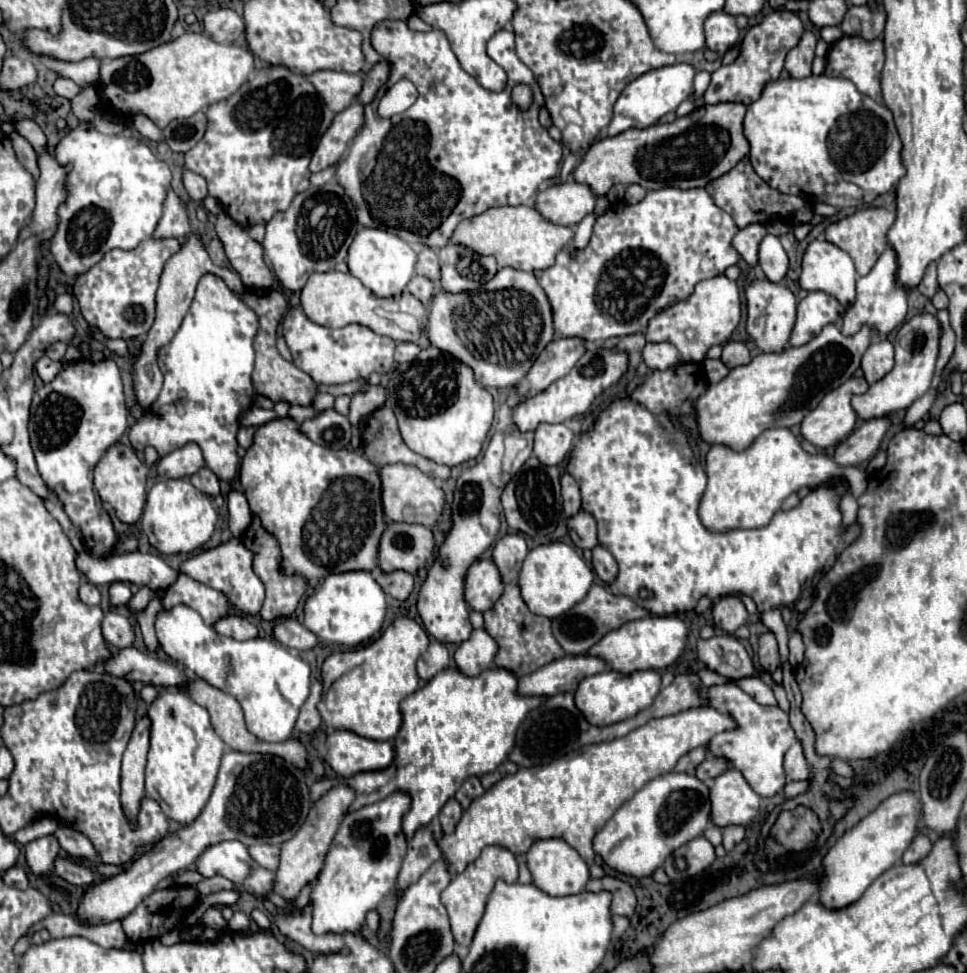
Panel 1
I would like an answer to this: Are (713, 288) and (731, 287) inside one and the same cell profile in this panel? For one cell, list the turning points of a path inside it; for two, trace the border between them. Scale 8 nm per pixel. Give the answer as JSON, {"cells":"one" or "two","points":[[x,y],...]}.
{"cells":"one","points":[[722,288]]}

